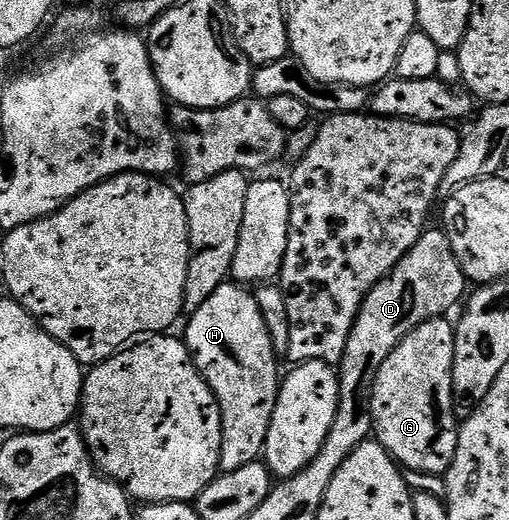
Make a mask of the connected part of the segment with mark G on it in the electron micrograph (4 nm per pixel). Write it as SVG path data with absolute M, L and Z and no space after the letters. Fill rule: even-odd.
M442 317L416 327L383 361L371 397L376 442L382 443L402 468L438 477L453 463L459 430L453 397L455 327L449 321Z

